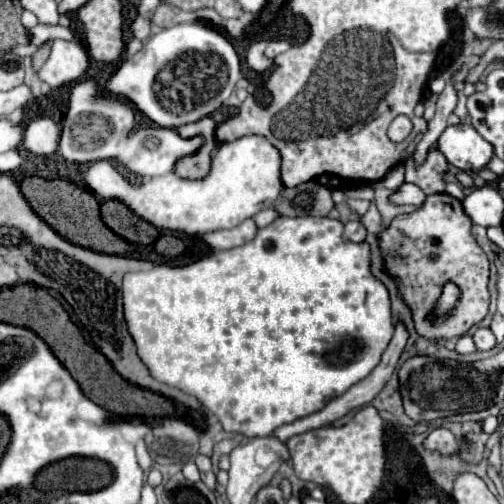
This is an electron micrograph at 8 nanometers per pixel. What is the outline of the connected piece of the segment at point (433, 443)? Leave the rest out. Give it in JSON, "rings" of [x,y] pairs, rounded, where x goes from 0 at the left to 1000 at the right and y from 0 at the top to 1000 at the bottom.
{"rings":[[[865,851],[857,855],[845,875],[841,875],[841,887],[853,891],[853,895],[873,895],[873,899],[897,899],[901,891],[909,891],[909,879],[901,871],[901,863],[889,855],[889,851]]]}

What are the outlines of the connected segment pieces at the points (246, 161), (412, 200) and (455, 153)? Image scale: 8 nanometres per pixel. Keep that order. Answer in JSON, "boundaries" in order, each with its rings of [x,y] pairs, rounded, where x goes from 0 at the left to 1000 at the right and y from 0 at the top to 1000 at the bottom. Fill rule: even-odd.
{"boundaries":[[[[488,268],[456,284],[440,284],[421,308],[417,347],[405,355],[361,355],[341,335],[329,347],[302,351],[294,363],[254,363],[218,319],[187,319],[171,339],[171,367],[198,395],[234,395],[274,431],[310,446],[313,454],[357,458],[369,466],[417,462],[429,454],[460,454],[476,438],[504,431],[524,407],[552,395],[556,359],[556,304],[516,268]]],[[[798,363],[794,375],[782,379],[778,399],[790,403],[790,407],[825,407],[825,411],[833,411],[845,399],[845,387],[833,371],[825,371],[817,363]]],[[[917,244],[877,264],[873,300],[913,339],[952,339],[980,312],[980,292],[937,248]]]]}

